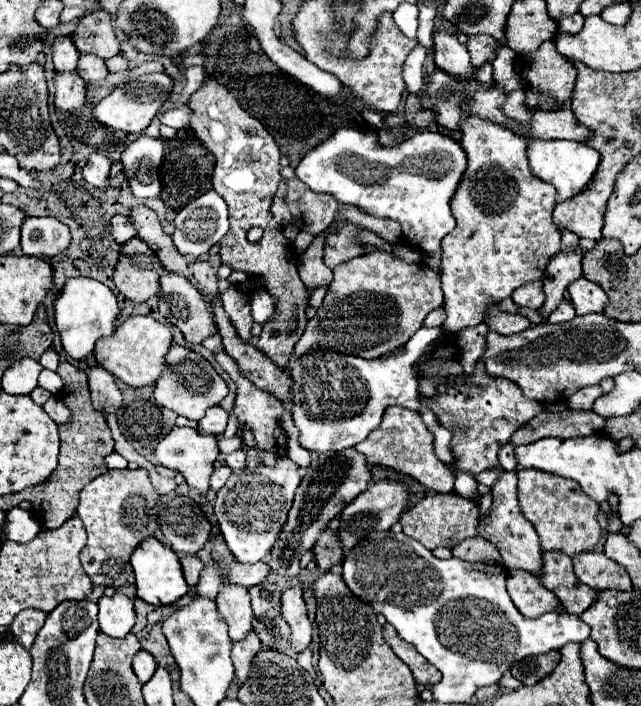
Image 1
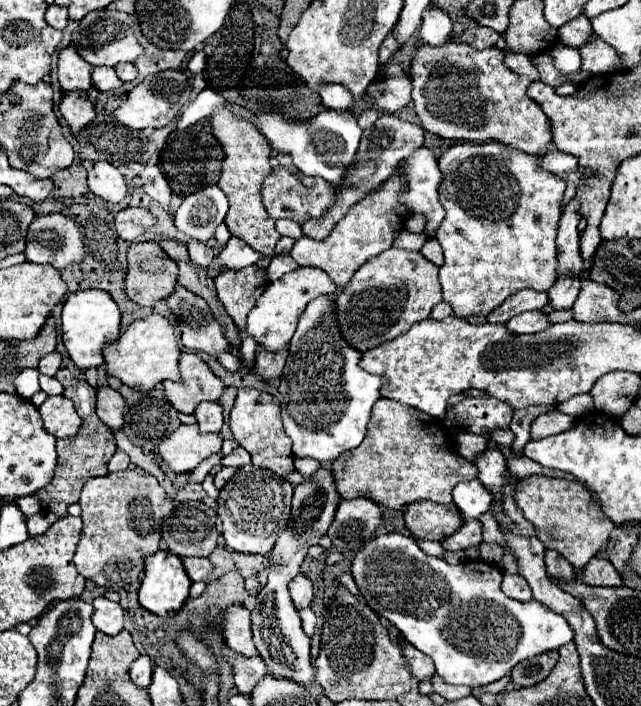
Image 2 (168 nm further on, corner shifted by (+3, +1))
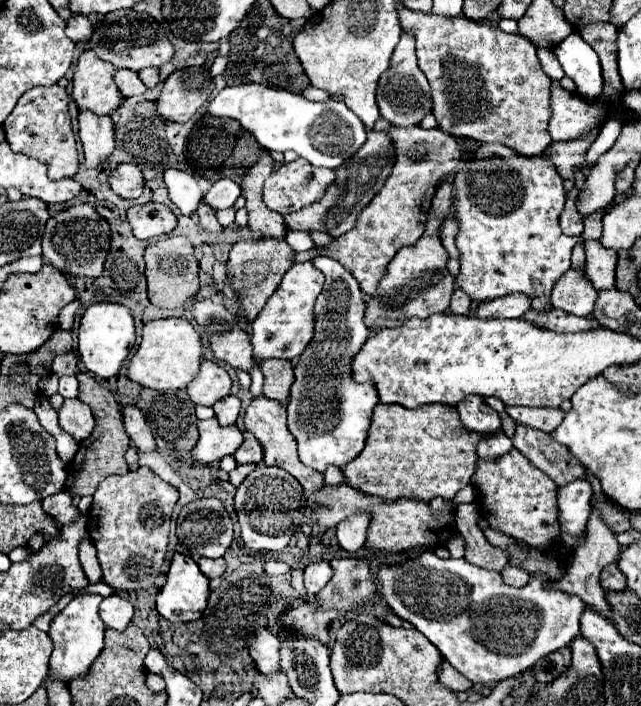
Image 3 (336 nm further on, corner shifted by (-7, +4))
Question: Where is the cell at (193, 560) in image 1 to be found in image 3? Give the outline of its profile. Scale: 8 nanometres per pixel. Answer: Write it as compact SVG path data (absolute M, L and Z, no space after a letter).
M221 557L221 559L199 559L197 565L199 565L199 569L201 569L209 579L221 577L221 575L225 573L225 569L227 569L227 563L225 563L223 557Z

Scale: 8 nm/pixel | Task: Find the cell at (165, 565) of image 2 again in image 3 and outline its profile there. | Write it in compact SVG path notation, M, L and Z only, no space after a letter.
M175 553L171 563L169 563L169 571L167 571L167 581L165 585L159 589L157 593L157 611L173 621L173 623L181 623L181 621L195 621L201 617L203 609L207 607L207 597L209 597L209 581L207 577L199 571L197 563L189 557L189 555L181 555Z

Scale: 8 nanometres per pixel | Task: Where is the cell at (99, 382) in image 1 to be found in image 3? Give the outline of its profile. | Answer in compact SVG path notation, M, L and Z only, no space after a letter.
M125 405L123 407L123 425L129 435L129 439L135 443L141 451L155 451L155 439L145 423L145 417L137 405Z

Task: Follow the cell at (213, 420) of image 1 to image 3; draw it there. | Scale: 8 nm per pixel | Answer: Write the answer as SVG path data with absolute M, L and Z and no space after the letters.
M229 395L229 397L225 397L225 399L219 399L215 405L213 405L213 409L215 409L215 417L217 417L217 421L219 421L219 425L233 425L235 421L237 421L237 417L239 417L239 409L241 409L241 401L237 399L237 397L233 397L233 395Z

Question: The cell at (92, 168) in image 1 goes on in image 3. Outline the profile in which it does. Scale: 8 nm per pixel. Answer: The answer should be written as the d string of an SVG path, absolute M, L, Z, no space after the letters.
M121 163L109 175L109 187L123 199L137 199L143 193L143 175L137 165Z

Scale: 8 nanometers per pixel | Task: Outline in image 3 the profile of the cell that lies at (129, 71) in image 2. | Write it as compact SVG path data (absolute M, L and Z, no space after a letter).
M147 67L139 71L139 79L145 83L145 87L155 87L159 83L159 71L155 67Z

